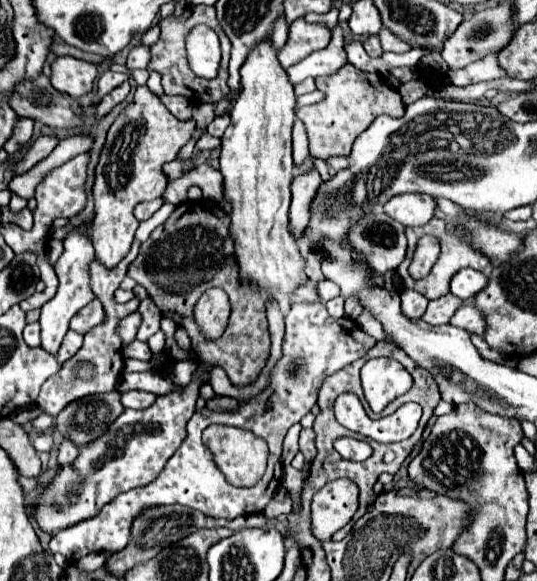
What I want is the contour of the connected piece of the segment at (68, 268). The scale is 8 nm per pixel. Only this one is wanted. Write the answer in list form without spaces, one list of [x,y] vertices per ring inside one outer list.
[[[92,220],[82,222],[80,226],[72,228],[72,232],[66,236],[64,240],[64,252],[60,256],[60,260],[56,262],[54,270],[58,276],[58,292],[56,296],[46,302],[42,306],[42,314],[40,314],[40,326],[42,326],[42,348],[50,354],[56,354],[60,348],[60,342],[64,338],[64,334],[68,332],[68,324],[72,320],[72,316],[84,308],[86,304],[90,304],[94,298],[94,292],[90,288],[90,262],[96,258],[94,256],[94,244],[90,244],[90,226]]]

